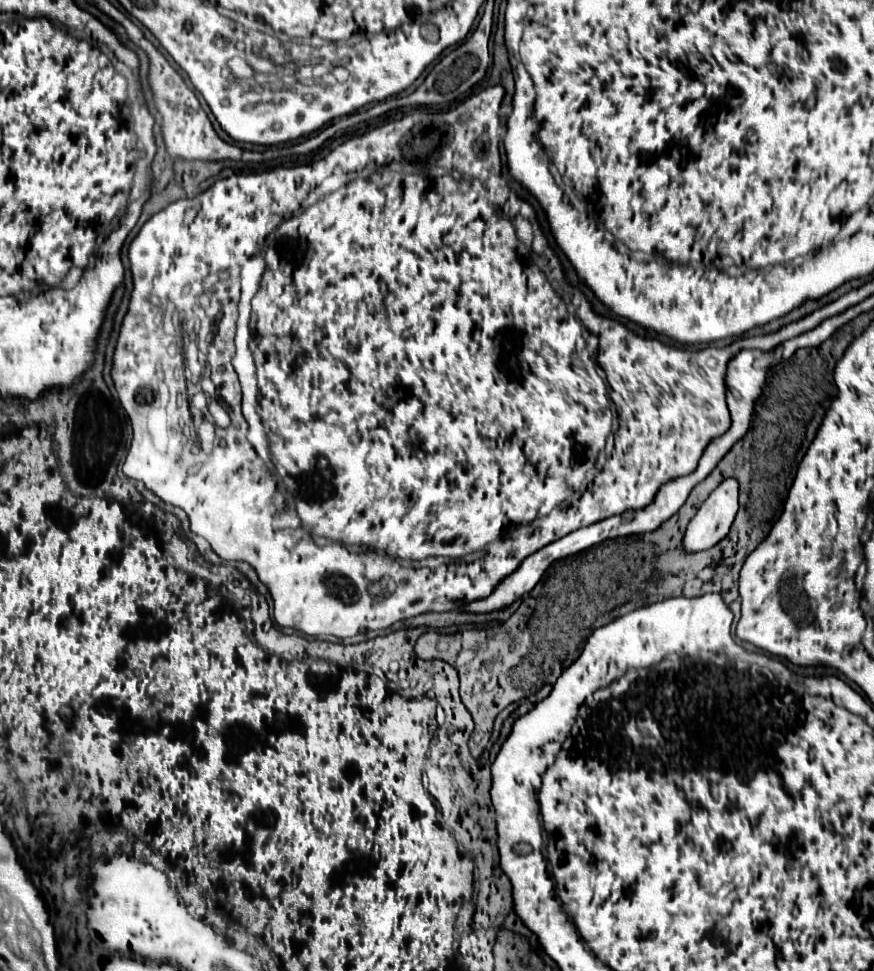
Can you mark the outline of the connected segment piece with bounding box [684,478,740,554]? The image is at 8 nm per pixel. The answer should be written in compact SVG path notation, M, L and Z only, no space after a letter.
M728 478L708 496L708 500L690 520L684 536L684 552L696 554L724 540L730 532L738 508L738 482Z

